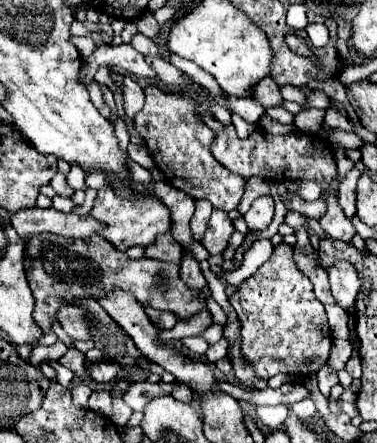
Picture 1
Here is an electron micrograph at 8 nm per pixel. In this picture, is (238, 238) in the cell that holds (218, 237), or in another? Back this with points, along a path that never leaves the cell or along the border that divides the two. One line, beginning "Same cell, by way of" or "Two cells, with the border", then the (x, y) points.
Two cells, with the border (222, 255), (222, 253), (227, 249), (231, 234), (235, 231), (235, 229)

